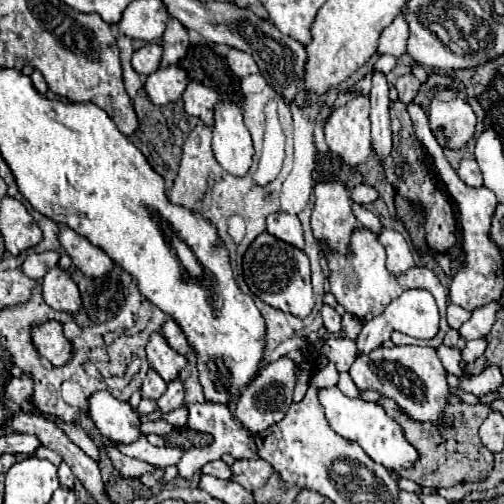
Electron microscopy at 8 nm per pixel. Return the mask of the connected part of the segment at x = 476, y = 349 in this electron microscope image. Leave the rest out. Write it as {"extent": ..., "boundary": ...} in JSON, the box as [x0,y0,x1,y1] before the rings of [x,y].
{"extent":[463,340,487,364],"boundary":[[[469,340],[467,346],[463,348],[463,362],[467,364],[475,362],[485,352],[485,346],[487,346],[485,340]]]}

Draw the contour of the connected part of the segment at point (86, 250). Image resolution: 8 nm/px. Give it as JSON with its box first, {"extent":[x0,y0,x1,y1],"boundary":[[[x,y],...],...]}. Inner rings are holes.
{"extent":[57,226,113,276],"boundary":[[[61,226],[59,228],[59,234],[57,234],[59,242],[61,242],[61,248],[73,258],[73,264],[85,274],[85,276],[103,276],[105,272],[111,270],[113,266],[113,260],[97,246],[93,246],[87,238],[79,236],[77,232],[73,232],[71,228],[67,226]]]}

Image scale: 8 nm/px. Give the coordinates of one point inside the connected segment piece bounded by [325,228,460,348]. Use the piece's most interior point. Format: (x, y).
(358, 279)

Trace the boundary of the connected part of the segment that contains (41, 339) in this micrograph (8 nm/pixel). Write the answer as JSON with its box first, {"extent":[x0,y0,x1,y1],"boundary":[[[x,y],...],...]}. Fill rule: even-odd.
{"extent":[31,320,73,366],"boundary":[[[47,320],[43,324],[37,324],[31,328],[31,340],[37,352],[49,360],[53,366],[63,366],[71,360],[73,346],[63,336],[61,324],[55,320]]]}

